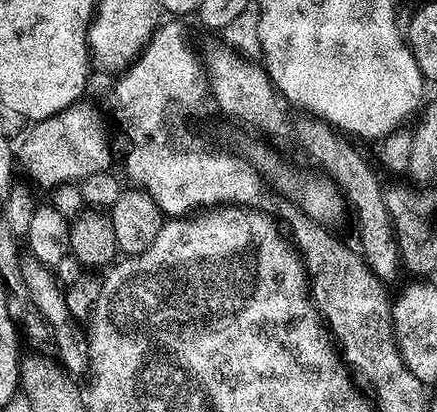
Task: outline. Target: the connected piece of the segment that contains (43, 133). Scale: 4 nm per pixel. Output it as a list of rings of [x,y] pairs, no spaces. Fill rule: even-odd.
[[[79,100],[42,122],[29,127],[26,139],[16,150],[17,161],[30,173],[31,183],[39,182],[45,188],[53,188],[81,179],[94,170],[101,170],[106,163],[106,130],[102,118],[94,106]],[[34,181],[34,182],[33,182]]]

